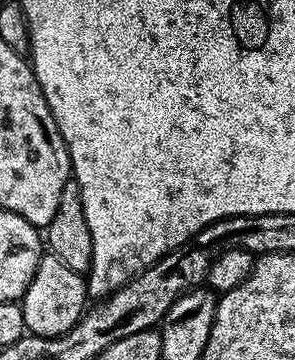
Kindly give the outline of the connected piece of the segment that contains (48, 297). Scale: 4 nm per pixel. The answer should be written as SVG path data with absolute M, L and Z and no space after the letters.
M44 255L36 267L36 275L32 275L32 283L28 283L26 294L20 298L24 311L24 323L27 334L36 337L62 337L75 325L88 308L88 294L83 274L72 271L72 267L64 267L60 259L52 255Z

